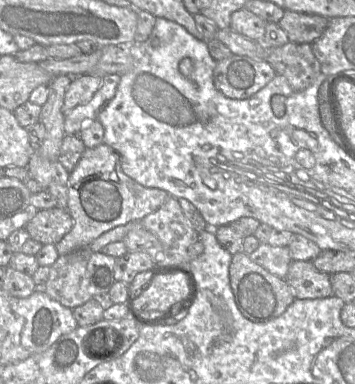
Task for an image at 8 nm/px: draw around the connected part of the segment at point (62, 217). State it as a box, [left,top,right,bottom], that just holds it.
[24,207,73,245]

